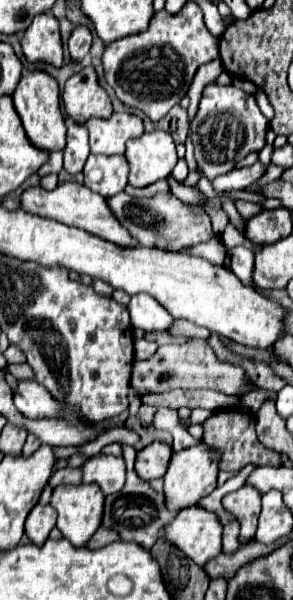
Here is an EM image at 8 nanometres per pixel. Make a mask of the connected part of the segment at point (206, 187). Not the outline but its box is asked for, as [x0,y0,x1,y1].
[197,167,219,199]

